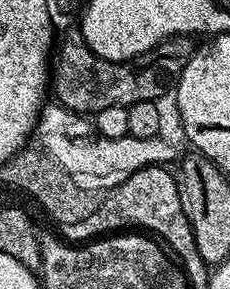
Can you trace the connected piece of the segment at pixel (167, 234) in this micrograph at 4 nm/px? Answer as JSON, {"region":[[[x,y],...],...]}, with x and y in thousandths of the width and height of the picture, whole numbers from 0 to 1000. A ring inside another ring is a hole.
{"region":[[[696,571],[648,574],[578,599],[574,612],[548,619],[552,640],[535,637],[517,661],[483,675],[483,689],[448,709],[448,723],[430,723],[430,737],[413,744],[413,772],[457,772],[474,803],[587,789],[643,803],[665,799],[657,806],[670,817],[696,830],[722,830],[722,851],[765,893],[804,862],[761,858],[778,841],[787,848],[804,841],[804,855],[822,848],[813,855],[822,889],[878,896],[857,869],[835,782],[787,702],[774,623],[748,595],[739,602],[730,592],[739,588],[722,574]]]}

